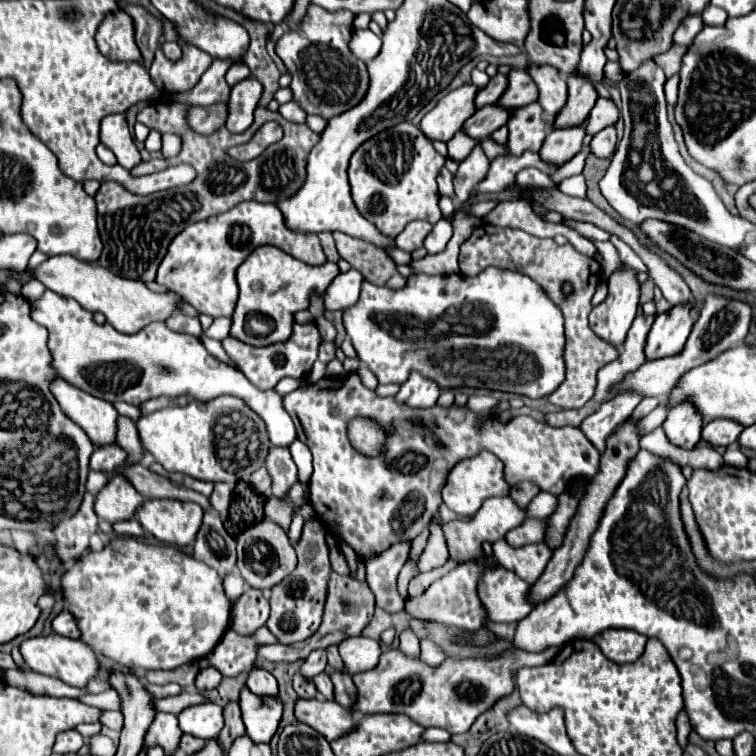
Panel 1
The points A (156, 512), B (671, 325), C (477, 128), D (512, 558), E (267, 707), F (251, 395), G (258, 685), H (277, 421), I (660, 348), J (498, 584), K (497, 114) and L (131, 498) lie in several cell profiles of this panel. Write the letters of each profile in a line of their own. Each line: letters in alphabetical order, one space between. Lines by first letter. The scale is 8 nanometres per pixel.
A
B I
C K
D
E
F H
G
J
L

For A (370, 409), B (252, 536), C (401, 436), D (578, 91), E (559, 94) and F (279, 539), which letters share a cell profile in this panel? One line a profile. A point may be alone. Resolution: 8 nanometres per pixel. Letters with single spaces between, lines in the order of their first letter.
A C
B F
D
E

